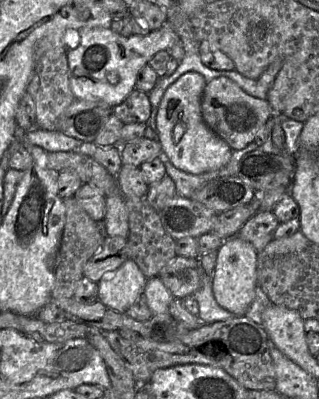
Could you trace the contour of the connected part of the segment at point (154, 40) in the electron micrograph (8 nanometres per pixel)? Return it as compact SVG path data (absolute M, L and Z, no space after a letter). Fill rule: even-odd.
M169 22L147 35L121 36L111 28L82 28L79 30L80 43L76 48L67 47L70 88L76 99L99 100L115 107L122 103L135 89L137 74L140 69L159 51L168 50L179 38Z

